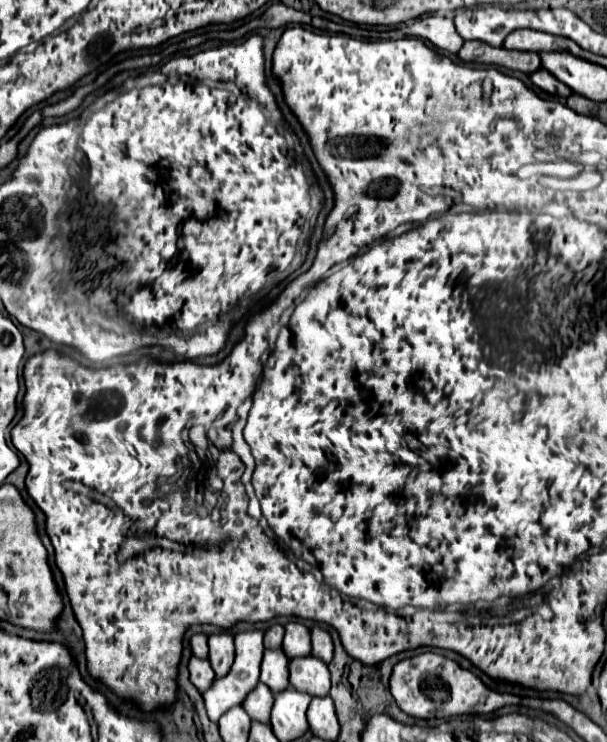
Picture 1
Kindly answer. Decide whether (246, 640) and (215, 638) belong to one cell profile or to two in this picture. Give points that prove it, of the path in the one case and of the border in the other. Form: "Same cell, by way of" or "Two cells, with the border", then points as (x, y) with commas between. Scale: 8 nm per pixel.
Two cells, with the border (216, 677), (227, 675), (229, 668), (232, 668), (233, 660), (235, 659), (235, 641), (233, 636)

